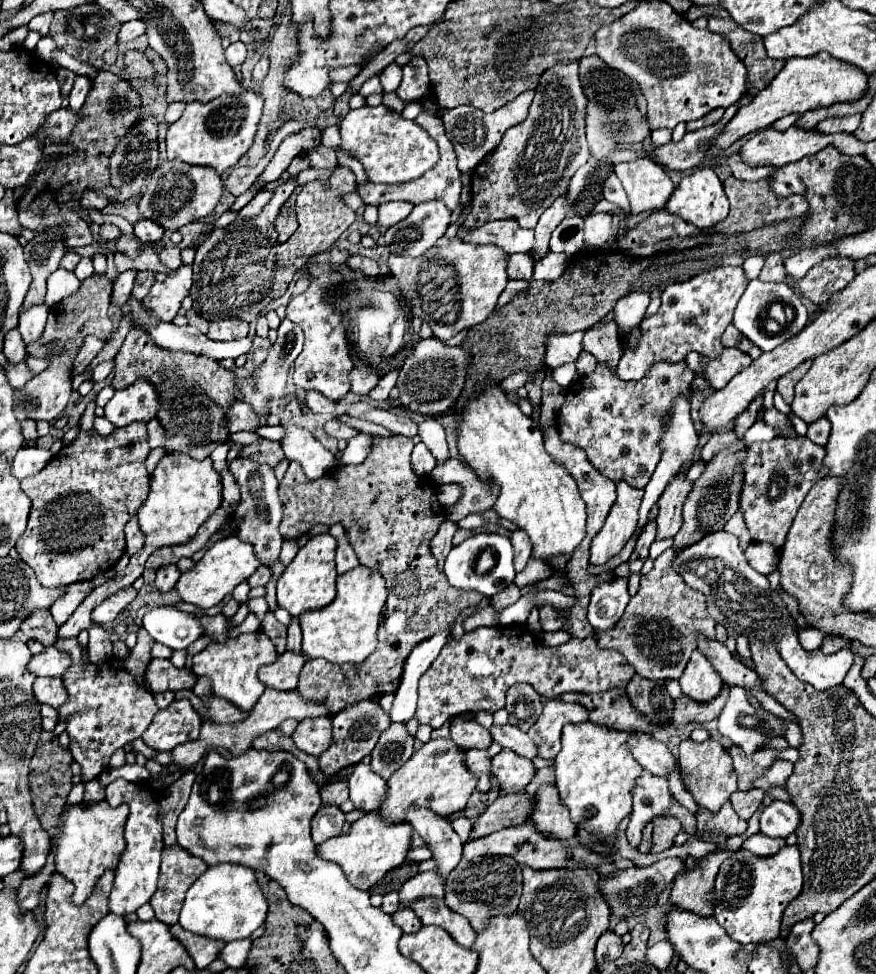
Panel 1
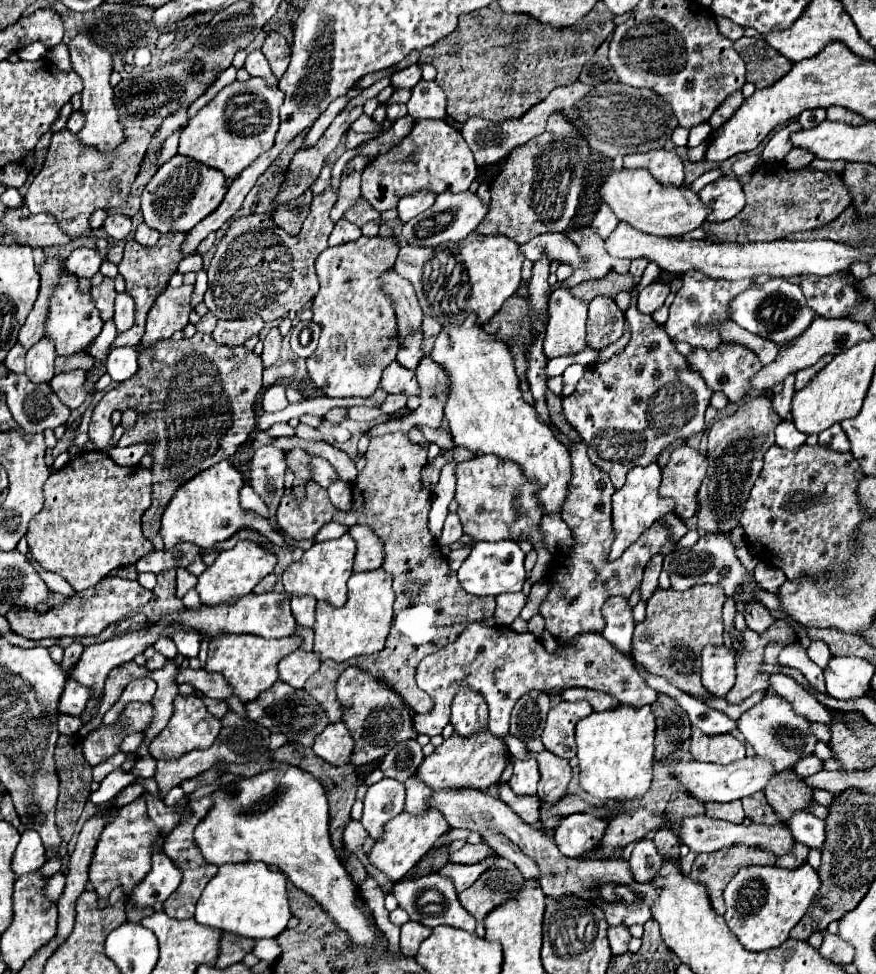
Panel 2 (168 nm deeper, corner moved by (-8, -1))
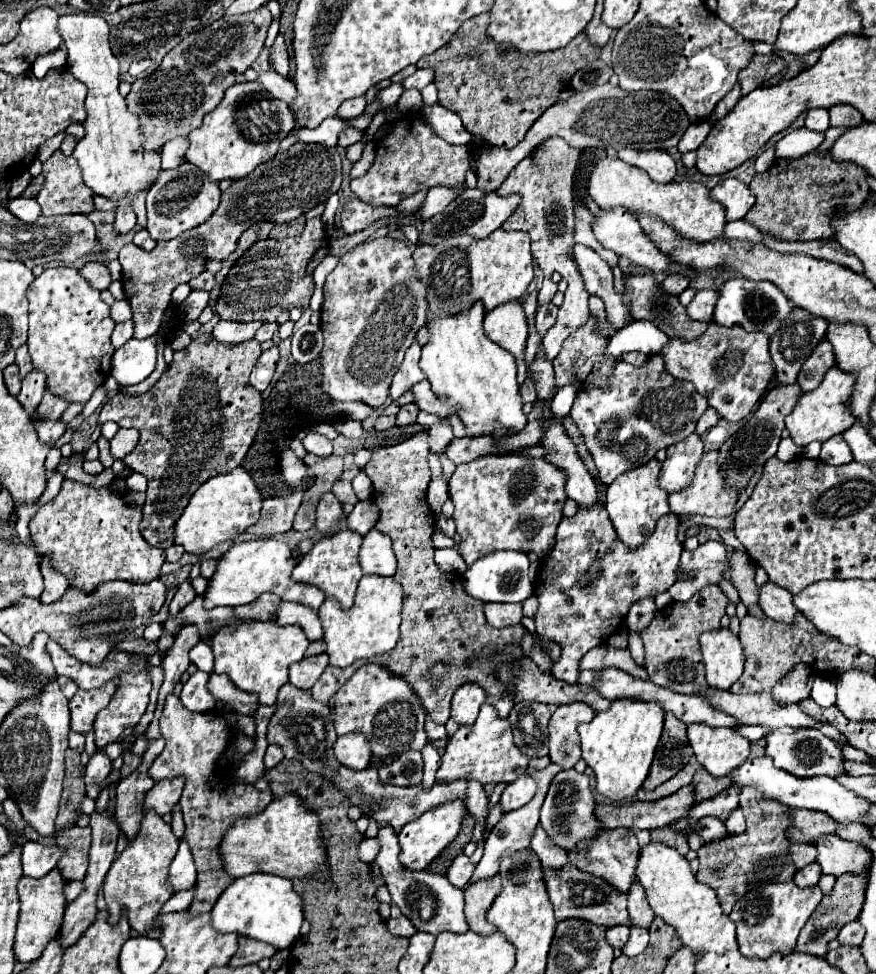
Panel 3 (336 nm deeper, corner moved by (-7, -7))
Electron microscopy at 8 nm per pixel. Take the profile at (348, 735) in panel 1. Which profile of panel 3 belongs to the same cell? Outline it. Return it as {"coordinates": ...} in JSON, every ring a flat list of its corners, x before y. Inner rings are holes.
{"coordinates":[[376,664,360,666,352,678,330,698,330,712,338,734,360,732,372,744,372,756,394,756,406,750,422,750,428,742,424,732,426,710,414,690,398,676]]}

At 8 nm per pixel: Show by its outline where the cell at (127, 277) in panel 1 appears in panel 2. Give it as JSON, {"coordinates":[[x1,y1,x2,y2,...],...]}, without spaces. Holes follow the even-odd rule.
{"coordinates":[[121,292,117,294,117,300,115,300,115,316,113,316,113,322,117,326,117,332,125,332,133,326,133,320,135,320,135,304,133,304,133,298,127,296,127,292]]}

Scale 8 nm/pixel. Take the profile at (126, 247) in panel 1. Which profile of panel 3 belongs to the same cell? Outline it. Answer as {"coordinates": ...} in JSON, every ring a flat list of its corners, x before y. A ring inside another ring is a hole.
{"coordinates":[[296,142,286,152,276,158,260,164,246,178,236,180,224,194,222,202,216,208,216,214,208,222,180,234,172,242,158,242,154,250,146,252,136,244,126,244,118,260,122,264,122,286,126,300,132,306,134,320,134,338,144,340,158,332,160,320,170,306,172,290,198,276,204,270,206,260,224,260,234,252,240,234,262,220,272,220,276,224,294,220,314,208,318,202,324,202,330,194,338,192,342,184,342,162,340,154,334,148,322,144,304,144]]}

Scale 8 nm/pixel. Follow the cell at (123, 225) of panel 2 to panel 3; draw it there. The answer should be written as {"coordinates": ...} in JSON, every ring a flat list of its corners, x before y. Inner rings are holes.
{"coordinates":[[82,12,66,14,58,18,58,32,62,34,62,40,68,48,68,70,88,88,84,104,88,112,84,120,86,136,78,140,72,156,78,160,84,182,88,188,92,188,92,192,98,192,100,196,124,196,120,206,116,208,114,220,114,230,122,236,136,226,136,214,132,210,134,194,142,188,152,186,162,172,160,152,144,156,144,150,140,146,142,138,138,118,126,110,126,100,118,92,118,60,108,46,110,28,106,20,102,16]]}

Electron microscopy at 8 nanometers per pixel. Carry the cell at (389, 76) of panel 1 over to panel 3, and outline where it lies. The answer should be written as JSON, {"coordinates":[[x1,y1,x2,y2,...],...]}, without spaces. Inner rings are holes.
{"coordinates":[[416,70,412,76,408,76,402,86,404,90,410,90,410,88,416,88,416,90,422,90,426,84,430,84,434,80,434,72,432,70]]}

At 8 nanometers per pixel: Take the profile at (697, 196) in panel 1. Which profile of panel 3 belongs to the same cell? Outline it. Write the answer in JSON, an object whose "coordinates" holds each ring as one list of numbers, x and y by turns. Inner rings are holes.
{"coordinates":[[726,178,710,190,710,198,726,208,726,220,742,220,754,204,748,186,736,178]]}

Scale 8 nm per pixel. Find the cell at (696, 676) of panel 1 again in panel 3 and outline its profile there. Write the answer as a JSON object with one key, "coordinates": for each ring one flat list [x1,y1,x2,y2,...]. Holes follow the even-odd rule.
{"coordinates":[[726,628,704,632,700,648,706,664,706,682,718,690,730,690,744,668,744,654,738,636]]}

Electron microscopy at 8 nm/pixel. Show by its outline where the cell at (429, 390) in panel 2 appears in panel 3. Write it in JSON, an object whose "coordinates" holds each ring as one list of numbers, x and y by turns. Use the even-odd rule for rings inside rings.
{"coordinates":[[442,418,442,420,438,420,436,424,428,426,428,428,426,428,426,434,428,434,430,450,432,450,434,454,438,454,438,456,444,452,444,448,446,448,446,446,450,444,450,440,454,438,454,436,452,436,452,426,450,426,448,418]]}

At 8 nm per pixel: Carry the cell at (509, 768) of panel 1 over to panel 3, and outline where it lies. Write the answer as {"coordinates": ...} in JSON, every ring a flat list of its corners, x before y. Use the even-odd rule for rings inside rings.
{"coordinates":[[530,774,518,776,518,780,508,784,502,792,502,810,510,812,524,806,528,800,532,800,534,792,536,792,536,780]]}

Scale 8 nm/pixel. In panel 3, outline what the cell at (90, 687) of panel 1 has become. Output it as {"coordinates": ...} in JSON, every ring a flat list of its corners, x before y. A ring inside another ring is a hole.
{"coordinates":[[96,750,90,760,88,760,88,766,86,766,86,774,84,774,84,782,86,782,86,794,96,800,98,794,100,794,100,786,104,782,104,778,108,776,110,772,110,758,102,752,102,750]]}

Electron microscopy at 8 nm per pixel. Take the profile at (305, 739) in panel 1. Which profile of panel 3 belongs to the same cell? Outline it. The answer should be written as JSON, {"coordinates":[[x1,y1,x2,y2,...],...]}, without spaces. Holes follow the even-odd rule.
{"coordinates":[[352,732,338,736,332,750,334,750,334,758,352,770,364,770,370,762,370,746,364,734]]}

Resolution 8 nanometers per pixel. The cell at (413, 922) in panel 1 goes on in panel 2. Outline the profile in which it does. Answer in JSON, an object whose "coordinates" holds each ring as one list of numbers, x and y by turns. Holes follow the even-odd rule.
{"coordinates":[[407,922,401,926,401,952,405,956,415,956,419,950,419,944,431,936,431,928,421,926,417,922]]}

